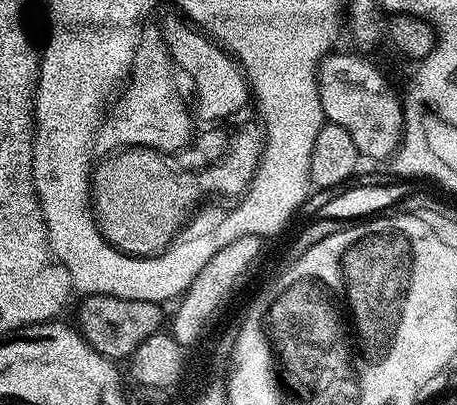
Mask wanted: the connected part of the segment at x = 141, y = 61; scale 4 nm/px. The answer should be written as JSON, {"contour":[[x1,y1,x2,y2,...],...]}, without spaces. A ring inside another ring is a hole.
{"contour":[[138,34,133,64,127,72,129,84,117,100,112,100,113,114,96,142,101,157,125,147,150,147,166,153,181,153,188,148,195,135,195,119,190,108,185,108,185,99,173,75,175,64,164,41]]}

